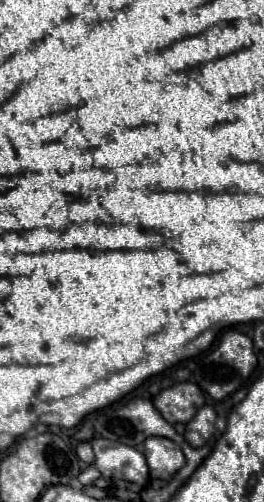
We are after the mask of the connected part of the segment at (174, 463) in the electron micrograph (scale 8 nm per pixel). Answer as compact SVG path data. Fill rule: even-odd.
M152 436L144 442L144 456L150 468L150 478L154 480L170 480L186 464L180 446L168 438L158 436Z

